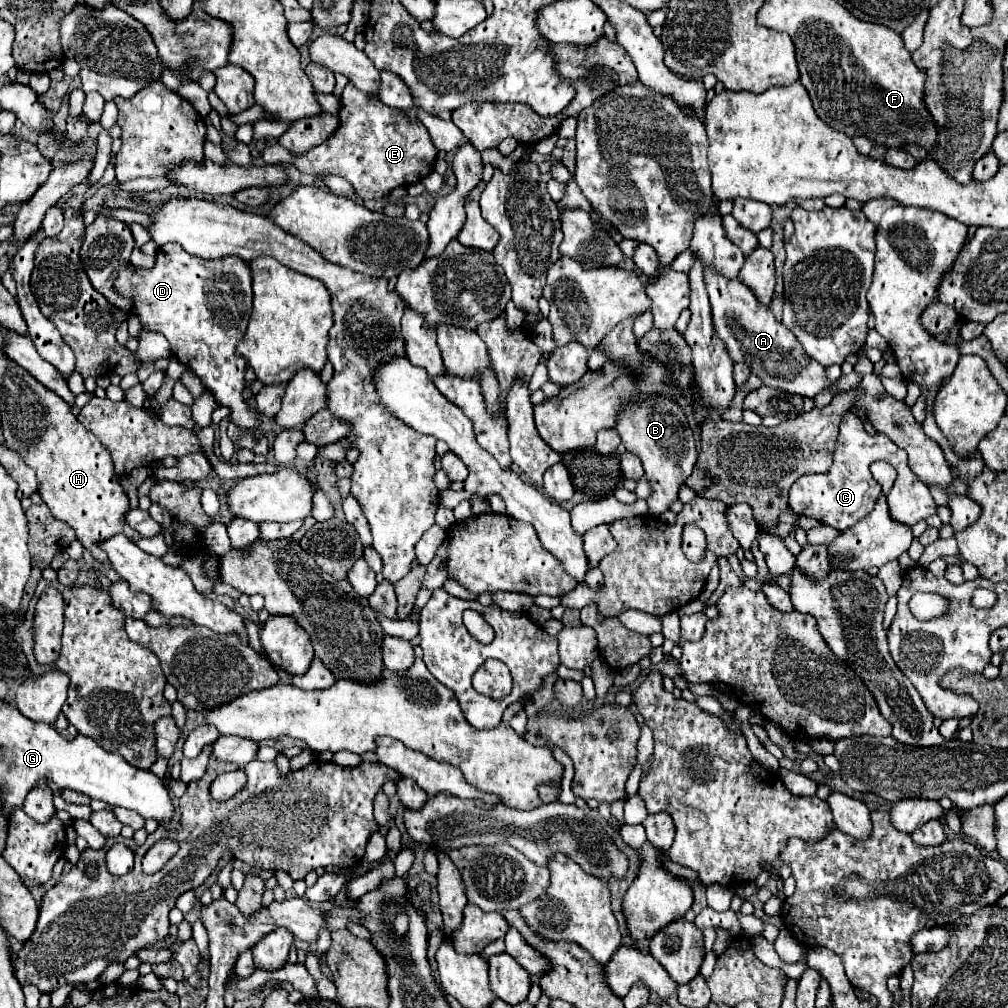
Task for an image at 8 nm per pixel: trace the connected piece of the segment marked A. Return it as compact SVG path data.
M706 267L706 289L712 305L714 329L726 343L734 363L746 363L750 371L764 381L764 385L802 397L814 397L832 385L826 379L824 367L806 355L802 345L798 345L794 333L776 321L772 311L758 303L754 293L744 283L740 283L738 277L726 279L718 269Z

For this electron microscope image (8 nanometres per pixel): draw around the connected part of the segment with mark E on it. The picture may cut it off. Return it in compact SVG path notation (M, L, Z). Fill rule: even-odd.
M348 83L342 91L340 125L323 143L308 153L294 157L282 145L276 145L276 163L288 161L302 173L324 173L348 179L360 199L380 199L394 187L408 187L434 171L438 149L428 129L420 121L410 121L404 111L390 109L376 95L362 93Z

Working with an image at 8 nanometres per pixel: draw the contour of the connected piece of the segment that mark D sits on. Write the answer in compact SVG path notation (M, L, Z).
M168 243L158 249L152 269L124 265L118 271L114 289L132 301L142 327L160 331L170 341L172 355L200 377L220 405L232 409L230 419L238 427L252 429L258 425L258 419L242 399L246 359L236 353L236 343L244 335L252 313L252 273L246 261L240 257L208 261Z

